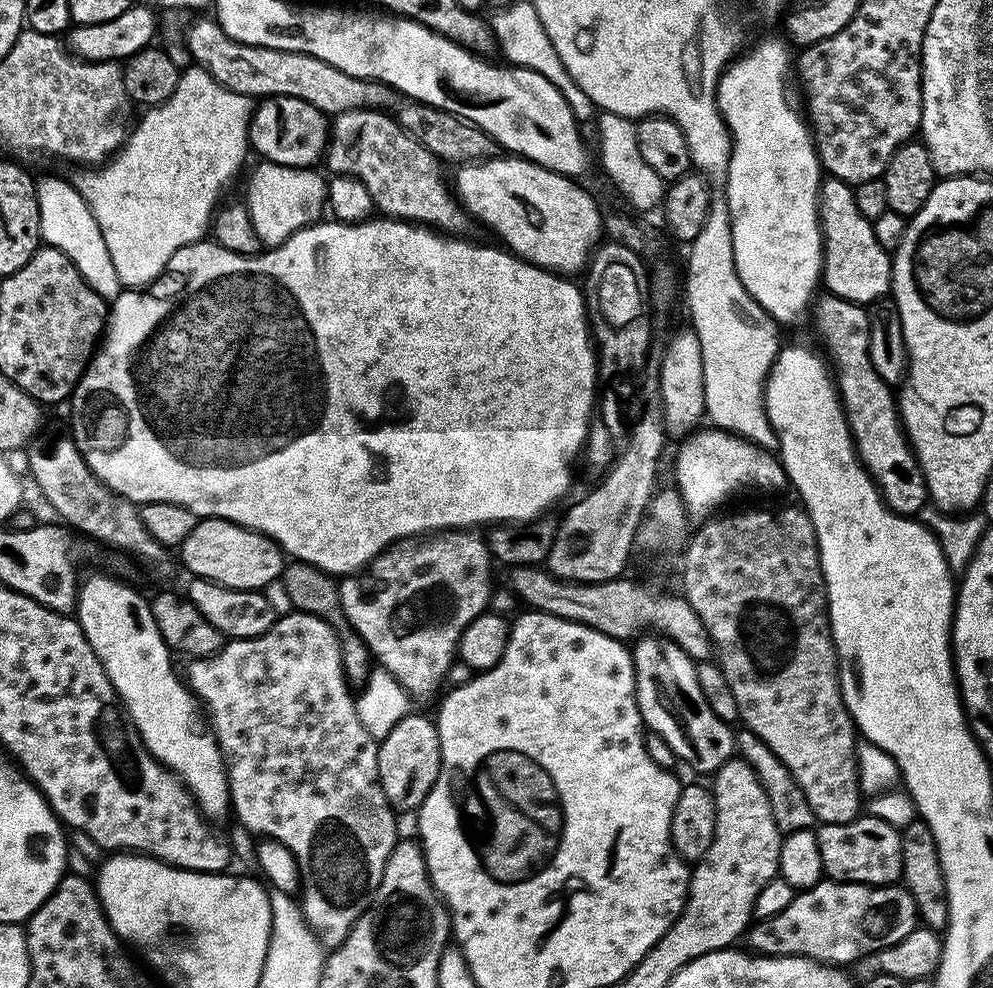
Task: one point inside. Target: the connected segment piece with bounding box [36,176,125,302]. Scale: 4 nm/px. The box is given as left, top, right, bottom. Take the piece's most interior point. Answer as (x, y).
(66, 222)

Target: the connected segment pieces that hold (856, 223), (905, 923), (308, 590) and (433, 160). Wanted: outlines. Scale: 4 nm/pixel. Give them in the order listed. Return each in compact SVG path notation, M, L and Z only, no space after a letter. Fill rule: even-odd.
M831 178L823 181L820 190L820 229L824 231L823 283L838 299L863 306L876 306L893 295L893 257L880 245L872 229L873 221L858 210L851 184Z
M823 879L818 886L814 886L808 892L801 892L797 895L794 902L790 902L790 906L786 906L786 910L782 910L782 914L778 914L778 918L770 918L753 923L750 931L747 933L746 940L749 940L751 951L762 956L801 956L802 958L810 958L818 960L821 964L829 966L848 966L844 964L856 964L867 961L868 957L875 956L878 952L884 952L888 948L893 948L902 943L906 938L910 938L910 934L914 934L918 930L918 913L916 911L916 903L914 898L909 894L908 889L903 886L889 886L886 888L873 888L870 884L840 884L837 880Z
M299 562L289 563L285 567L282 583L286 594L290 594L290 602L295 611L316 616L336 631L336 637L340 640L340 649L342 650L345 677L353 685L355 683L357 686L363 685L374 671L374 657L364 639L350 626L350 622L342 610L339 583L333 577L327 576L322 570Z
M380 110L343 112L335 117L330 128L330 143L326 151L326 165L333 177L356 177L365 184L375 207L385 217L411 222L417 226L431 226L444 234L464 234L470 223L470 216L454 195L453 189L444 185L441 161L405 132L399 119L390 117Z

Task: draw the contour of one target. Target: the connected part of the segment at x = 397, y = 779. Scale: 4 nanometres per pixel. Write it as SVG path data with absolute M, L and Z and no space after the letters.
M410 714L394 726L390 738L379 741L379 746L378 774L388 803L401 813L415 813L426 802L430 790L434 790L442 770L442 742L437 721Z

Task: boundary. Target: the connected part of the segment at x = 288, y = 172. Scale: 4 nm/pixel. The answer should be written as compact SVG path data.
M259 161L260 163L253 172L248 184L248 199L246 205L253 222L253 228L263 247L267 249L280 248L303 228L312 227L323 219L323 212L329 201L329 183L322 178L315 169L299 169L276 165L270 161Z

